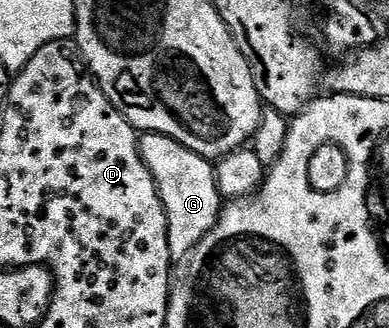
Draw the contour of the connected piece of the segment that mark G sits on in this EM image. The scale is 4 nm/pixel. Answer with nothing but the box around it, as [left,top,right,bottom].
[140,133,224,260]

